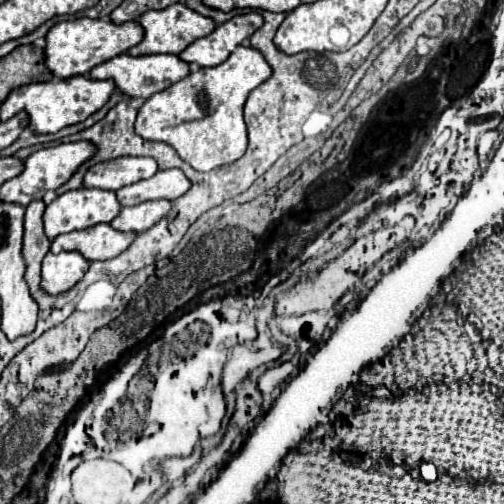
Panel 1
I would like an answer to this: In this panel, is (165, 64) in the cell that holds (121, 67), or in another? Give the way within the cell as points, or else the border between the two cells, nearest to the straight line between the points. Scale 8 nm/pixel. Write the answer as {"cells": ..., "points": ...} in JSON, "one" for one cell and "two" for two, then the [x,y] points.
{"cells":"one","points":[[147,61]]}

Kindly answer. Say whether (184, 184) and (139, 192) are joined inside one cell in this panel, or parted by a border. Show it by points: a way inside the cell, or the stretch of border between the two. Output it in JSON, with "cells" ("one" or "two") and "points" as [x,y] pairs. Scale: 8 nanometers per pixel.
{"cells":"one","points":[[161,190]]}

